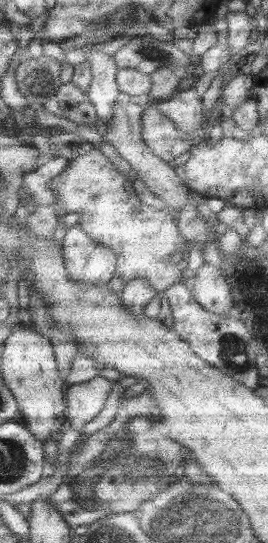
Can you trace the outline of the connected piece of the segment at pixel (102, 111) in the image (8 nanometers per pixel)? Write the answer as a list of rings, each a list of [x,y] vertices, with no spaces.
[[[87,47],[87,63],[91,63],[93,73],[95,73],[95,81],[91,83],[87,95],[91,97],[99,119],[107,125],[115,113],[115,105],[121,97],[121,89],[117,83],[119,71],[121,67],[117,65],[113,55],[103,55],[99,51],[91,51]]]

